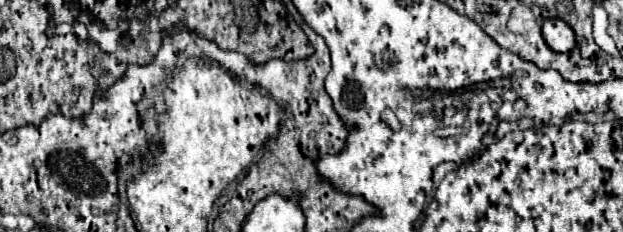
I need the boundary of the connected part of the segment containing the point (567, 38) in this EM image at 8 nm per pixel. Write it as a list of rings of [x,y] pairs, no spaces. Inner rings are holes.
[[[550,18],[542,24],[542,36],[554,52],[570,52],[576,46],[574,30],[558,18]]]

